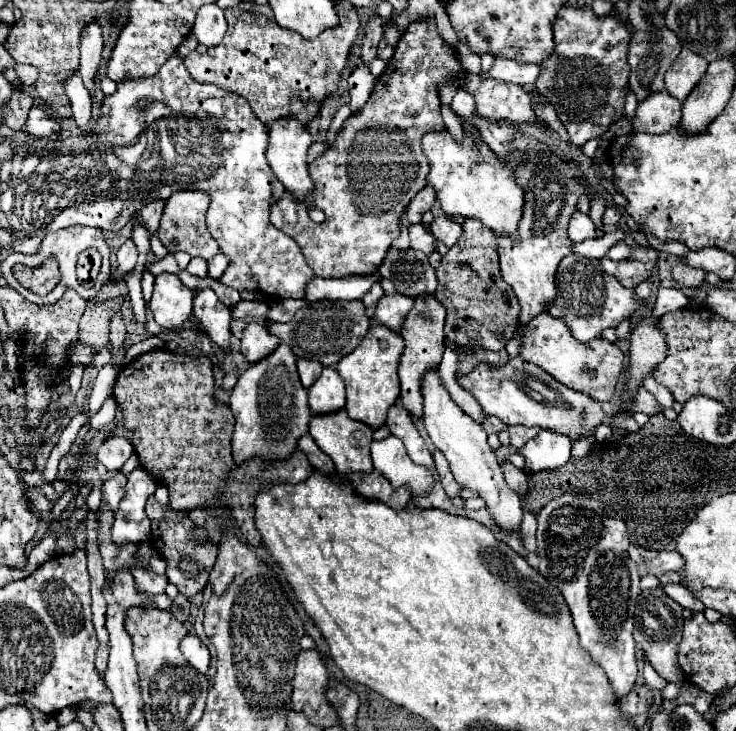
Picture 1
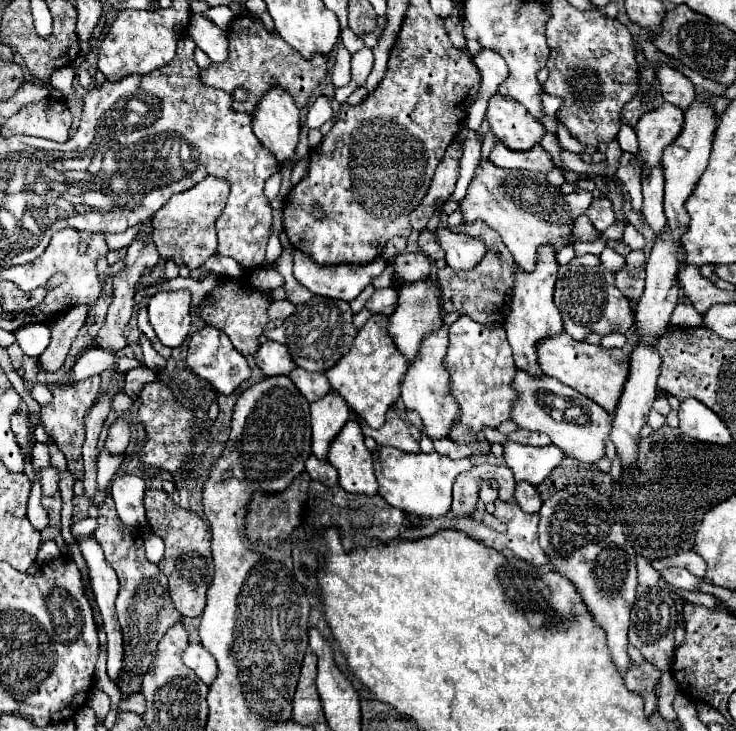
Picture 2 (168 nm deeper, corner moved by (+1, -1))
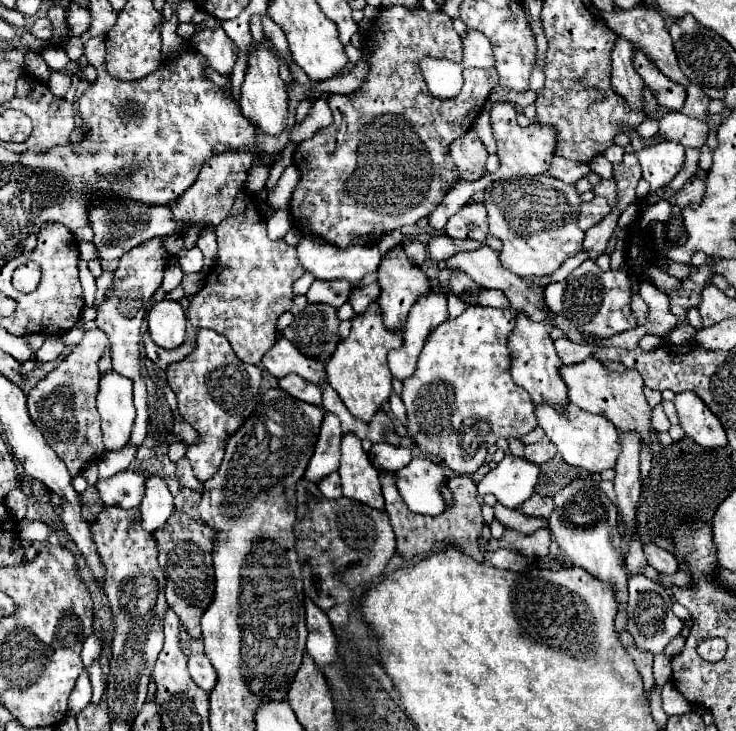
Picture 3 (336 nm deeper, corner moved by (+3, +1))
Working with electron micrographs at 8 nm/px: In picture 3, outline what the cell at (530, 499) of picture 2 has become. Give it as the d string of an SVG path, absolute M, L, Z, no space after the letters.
M533 494L529 500L523 502L521 512L527 516L539 516L539 518L547 518L551 516L551 512L555 510L555 502L551 496L541 496L541 494Z

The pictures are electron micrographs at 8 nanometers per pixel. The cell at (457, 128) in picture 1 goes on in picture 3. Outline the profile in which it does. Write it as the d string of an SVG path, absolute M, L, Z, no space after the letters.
M507 102L495 104L491 108L491 126L493 126L499 154L503 154L499 170L491 174L491 182L547 174L547 168L555 156L555 142L557 142L555 128L547 128L543 124L531 124L527 128L521 128L515 118L515 104L507 104Z

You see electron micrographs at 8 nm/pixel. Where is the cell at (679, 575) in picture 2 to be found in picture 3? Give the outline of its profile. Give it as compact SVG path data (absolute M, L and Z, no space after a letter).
M643 544L643 552L645 552L645 558L647 562L657 570L657 572L663 572L663 574L675 574L679 570L679 564L675 560L675 556L655 544Z

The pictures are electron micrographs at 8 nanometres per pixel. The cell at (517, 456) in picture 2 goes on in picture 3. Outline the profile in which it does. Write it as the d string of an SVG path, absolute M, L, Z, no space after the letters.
M507 454L489 474L477 484L477 494L493 494L505 508L519 508L533 494L539 466Z

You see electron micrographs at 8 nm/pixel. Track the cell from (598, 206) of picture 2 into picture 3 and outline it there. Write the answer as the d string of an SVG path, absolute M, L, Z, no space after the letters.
M593 198L591 202L587 204L581 204L579 206L579 216L577 216L577 224L581 230L589 230L591 226L599 224L607 214L609 214L611 206L605 198Z

